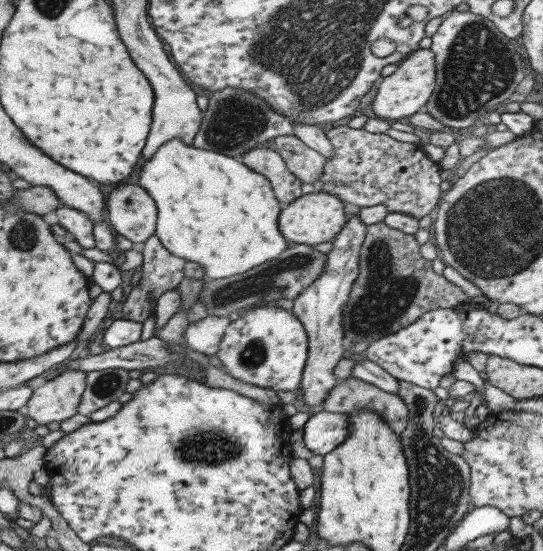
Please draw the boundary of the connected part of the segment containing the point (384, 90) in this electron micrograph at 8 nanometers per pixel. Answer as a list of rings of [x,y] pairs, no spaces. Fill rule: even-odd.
[[[417,48],[403,58],[396,70],[380,78],[377,92],[371,101],[371,112],[379,119],[399,120],[422,110],[434,89],[435,68],[434,54],[429,49]]]

